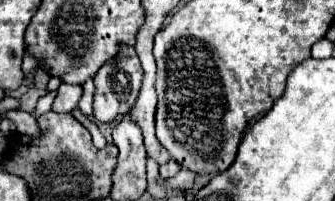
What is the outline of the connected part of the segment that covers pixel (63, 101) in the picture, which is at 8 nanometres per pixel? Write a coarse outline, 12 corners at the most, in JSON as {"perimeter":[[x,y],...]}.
{"perimeter":[[61,84],[53,112],[73,112],[83,96],[83,86]]}

